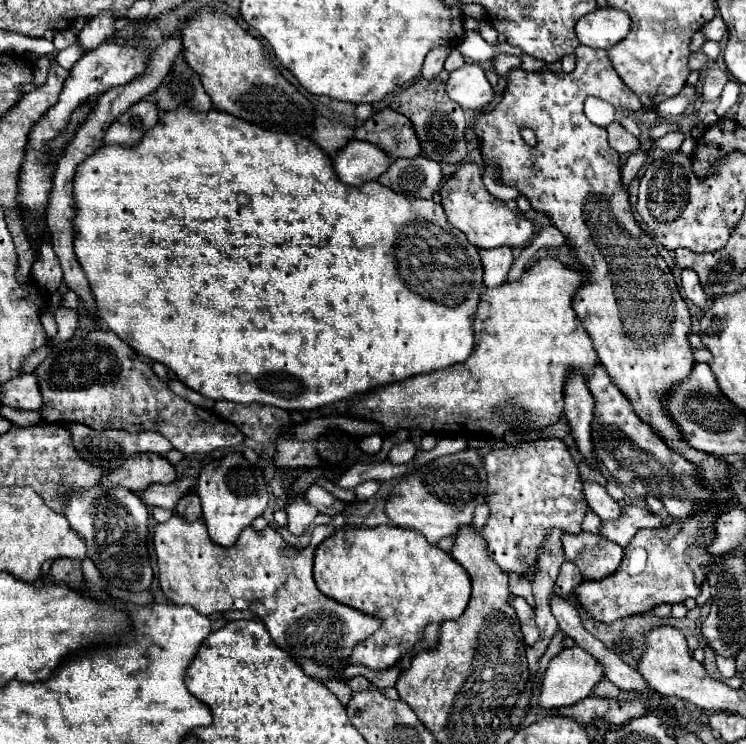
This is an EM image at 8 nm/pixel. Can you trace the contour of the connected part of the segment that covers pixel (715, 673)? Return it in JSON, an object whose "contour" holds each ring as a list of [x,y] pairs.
{"contour":[[[704,647],[704,668],[714,679],[718,679],[718,681],[722,681],[722,683],[724,683],[724,681],[728,681],[728,679],[726,679],[726,677],[722,677],[722,673],[718,671],[716,661],[714,661],[714,651],[712,651],[710,647]]]}

